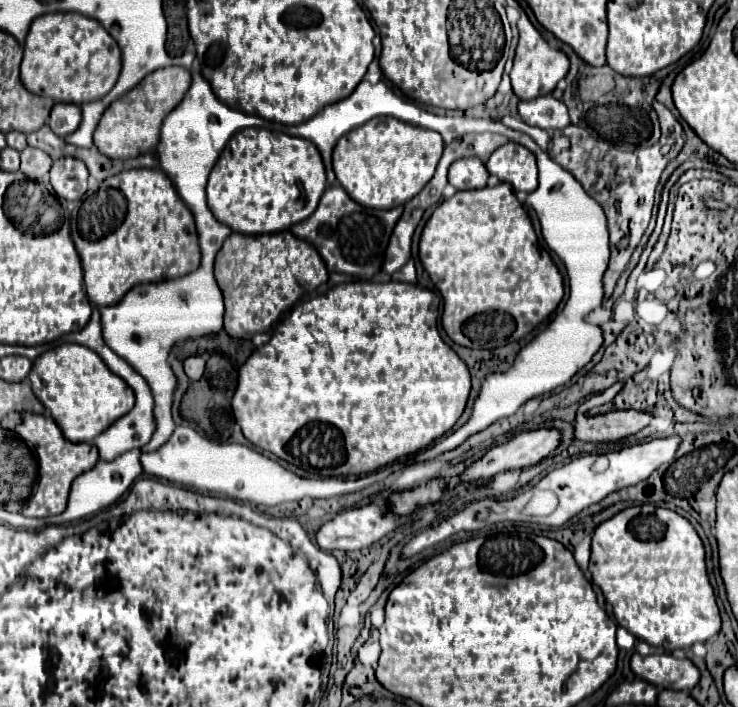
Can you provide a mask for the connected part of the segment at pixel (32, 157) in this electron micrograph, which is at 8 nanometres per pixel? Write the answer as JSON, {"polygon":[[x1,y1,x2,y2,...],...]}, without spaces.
{"polygon":[[24,148,20,152,20,158,22,158,22,164,20,164,20,170,26,174,26,176,32,176,32,178,42,178,50,172,52,168,52,158,38,150,38,148]]}

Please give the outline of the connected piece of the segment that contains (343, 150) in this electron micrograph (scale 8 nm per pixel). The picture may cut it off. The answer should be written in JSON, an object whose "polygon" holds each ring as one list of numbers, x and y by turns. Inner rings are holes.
{"polygon":[[376,118,338,140,332,158,334,172,342,188,366,208,396,208,414,198,434,176,442,156,442,136,438,132,404,124,396,118]]}

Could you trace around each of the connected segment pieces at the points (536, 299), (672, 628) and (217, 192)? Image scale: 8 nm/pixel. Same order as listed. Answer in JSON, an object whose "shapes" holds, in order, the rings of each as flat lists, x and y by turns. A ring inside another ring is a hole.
{"shapes":[[[489,172,486,188,468,190,468,192,456,192,452,198,442,200,442,202,438,204,438,208,432,212,432,216,430,216,430,220,426,222,426,226,424,226,424,230,422,230,422,236,420,236,420,262,422,262,424,270,430,274,430,280,434,282,434,286,438,288,442,300,444,300,444,309,440,317,441,326,444,332,446,332,456,344,466,346,466,348,500,348,500,346,506,346,506,344,510,344,510,342,516,342,516,340,524,338,526,334,530,334,538,324,542,324,542,322,558,308,558,304,560,304,560,300,562,300,562,296,564,296,562,276,560,276,556,264,550,260,548,252,540,252,538,236,536,236,536,232,534,232,534,228,532,228,532,222,530,222,530,216,528,216,528,212,526,212,526,197,523,198,522,194,526,194,527,196,531,192,524,192,524,190,512,192,512,189,514,191,514,188,512,188,510,184,500,182,496,176,492,176]],[[642,504,642,506,630,506,622,512,618,512,614,518,602,522,596,530,594,530,594,536,592,536,592,556,590,556,590,564,588,564,588,572,592,576,592,582,596,586,600,586,604,598,608,604,612,604,614,608,614,618,616,622,626,628,630,634,634,634,638,640,644,640,652,646,662,646,666,642,666,650,672,652,676,648,690,648,692,644,696,642,706,642,708,638,712,638,714,634,720,632,720,614,718,614,718,606,714,602,714,592,712,592,712,586,708,582,708,576,706,576,706,564,704,564,704,546,702,546,702,540,700,536,696,534,694,526,682,518,680,514,672,512,672,510,666,510,666,508,652,506,652,504]],[[246,128,224,146,210,172,206,194,208,208,218,222,242,234,268,234,306,220,316,210,324,188,324,164,310,140,264,128]]]}

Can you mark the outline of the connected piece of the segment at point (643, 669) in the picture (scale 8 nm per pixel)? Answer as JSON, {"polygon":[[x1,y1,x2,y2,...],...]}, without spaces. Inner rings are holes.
{"polygon":[[634,654,630,668,636,676,654,684,656,688,692,690,696,680,700,680,700,672,696,672,696,666,688,658,678,660,672,654]]}

